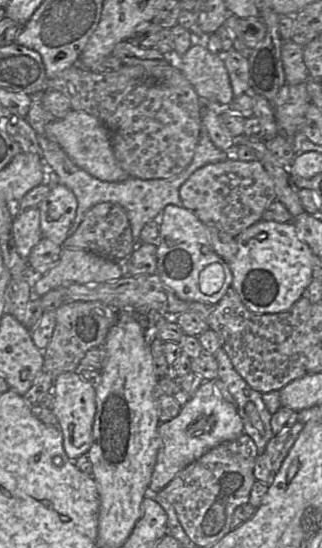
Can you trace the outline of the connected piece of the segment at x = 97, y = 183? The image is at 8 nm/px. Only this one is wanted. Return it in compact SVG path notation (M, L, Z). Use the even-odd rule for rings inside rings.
M37 92L30 95L31 106L25 120L36 132L39 145L42 149L43 161L46 168L55 172L59 177L59 184L63 184L69 188L76 196L78 206L75 219L68 231L68 236L71 236L76 232L85 214L93 206L102 202L112 202L121 205L126 210L131 225L133 238L139 243L139 236L143 227L150 221L158 221L163 209L167 205L172 204L182 206L179 195L180 187L197 169L207 164L226 161L232 157L232 151L223 151L214 145L208 135L208 132L203 129L201 124L201 133L193 159L189 166L180 174L171 178L144 180L130 177L120 182L101 181L78 167L56 142L51 141L46 137L46 124L56 118L43 107L43 93L44 92Z

